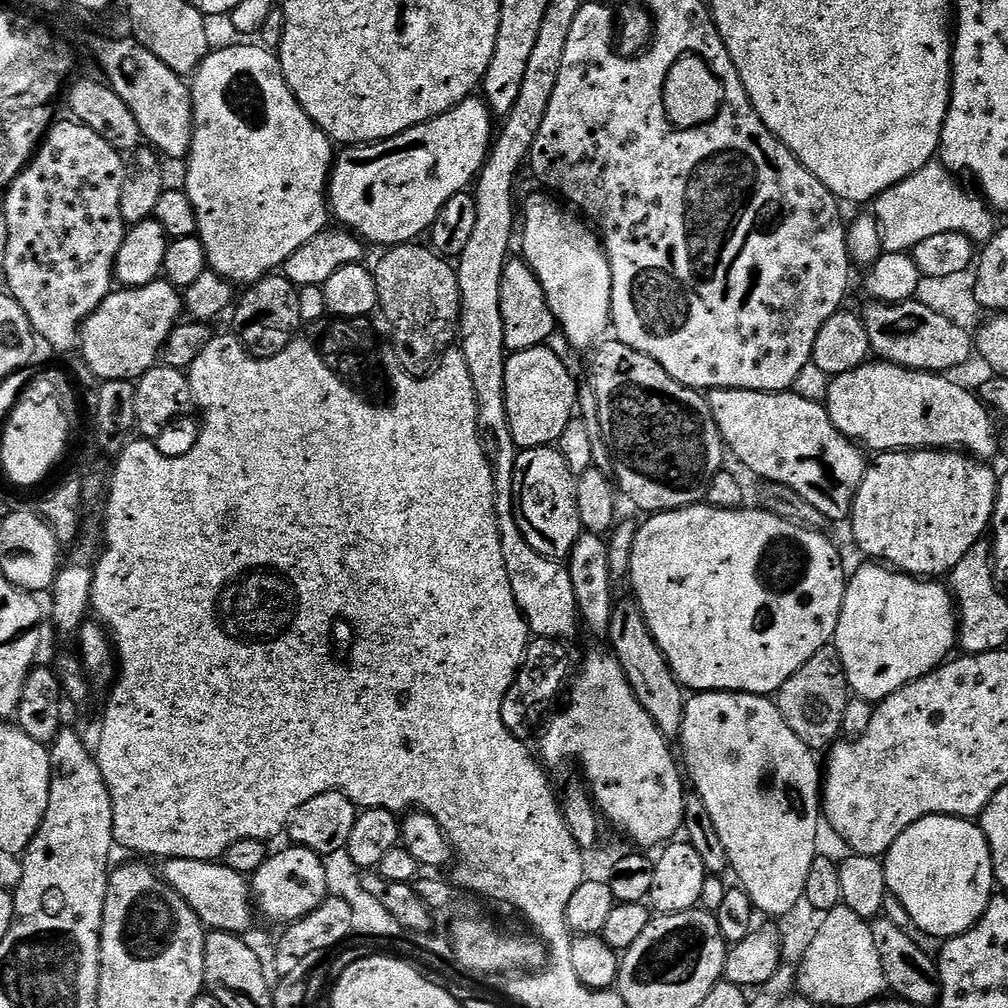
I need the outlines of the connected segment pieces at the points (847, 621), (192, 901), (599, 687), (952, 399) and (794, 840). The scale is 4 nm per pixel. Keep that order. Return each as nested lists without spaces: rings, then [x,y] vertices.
[[[880,562],[864,563],[868,564],[862,565],[861,568],[853,574],[853,576],[851,573],[850,579],[847,581],[844,590],[842,610],[840,611],[838,626],[836,627],[836,635],[834,637],[834,647],[837,654],[842,658],[842,666],[846,670],[849,689],[851,689],[851,691],[861,700],[879,702],[887,698],[890,694],[894,694],[898,690],[902,690],[910,682],[914,682],[918,678],[928,676],[930,673],[936,671],[941,664],[945,663],[945,661],[953,655],[954,649],[958,644],[958,613],[954,607],[951,591],[949,591],[943,583],[933,582],[928,578],[909,576],[899,570],[893,570],[891,567],[885,566]]]
[[[174,858],[163,861],[162,879],[194,910],[205,929],[214,932],[247,933],[254,917],[254,901],[245,873],[230,870],[223,862]]]
[[[596,648],[584,656],[580,664],[580,673],[571,681],[572,693],[568,696],[568,705],[548,724],[544,737],[540,740],[538,756],[545,765],[564,764],[567,760],[577,760],[584,771],[583,783],[591,793],[601,817],[608,820],[624,836],[629,836],[636,844],[652,848],[671,841],[675,832],[684,827],[684,798],[686,795],[685,777],[682,775],[678,756],[672,753],[669,737],[658,730],[654,718],[646,714],[646,706],[638,702],[622,666],[611,651]]]
[[[869,362],[832,377],[826,407],[830,422],[834,422],[843,436],[865,449],[873,448],[876,454],[901,450],[967,450],[977,457],[988,458],[984,456],[996,452],[993,413],[975,391],[967,392],[944,374]]]
[[[697,692],[689,695],[684,706],[678,743],[684,747],[682,764],[686,769],[687,779],[696,783],[695,795],[700,796],[706,810],[710,810],[710,819],[714,821],[714,827],[718,830],[718,838],[722,838],[722,846],[726,846],[731,871],[736,871],[736,876],[740,879],[737,880],[739,887],[752,899],[753,909],[757,913],[765,912],[774,918],[790,914],[795,903],[804,898],[806,878],[810,878],[810,866],[817,858],[815,839],[818,822],[822,818],[822,764],[821,761],[820,764],[816,761],[817,753],[808,748],[806,742],[802,742],[802,738],[798,738],[798,734],[790,730],[790,726],[786,726],[786,718],[782,718],[782,714],[769,697],[751,696],[749,692]]]

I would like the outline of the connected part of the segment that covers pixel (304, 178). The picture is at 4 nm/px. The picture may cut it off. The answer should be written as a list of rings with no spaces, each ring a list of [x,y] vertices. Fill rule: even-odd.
[[[239,42],[226,49],[209,51],[208,57],[200,63],[200,67],[191,77],[190,87],[192,89],[192,149],[186,157],[188,173],[184,176],[182,188],[193,204],[193,214],[196,216],[195,235],[200,237],[202,246],[206,250],[208,267],[211,271],[223,276],[233,285],[251,286],[265,276],[271,276],[277,270],[283,269],[290,254],[294,254],[294,250],[306,246],[310,238],[314,238],[319,232],[329,227],[330,208],[326,203],[326,189],[334,163],[334,151],[332,152],[334,144],[328,139],[328,135],[308,117],[306,110],[302,110],[298,98],[294,98],[280,69],[279,55],[259,43]]]

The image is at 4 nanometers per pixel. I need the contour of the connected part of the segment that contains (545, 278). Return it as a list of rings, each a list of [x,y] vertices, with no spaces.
[[[543,195],[532,196],[525,204],[524,201],[522,204],[523,259],[534,270],[534,274],[546,294],[559,331],[561,333],[564,331],[565,338],[576,348],[584,348],[587,344],[592,343],[595,345],[605,335],[603,332],[609,331],[612,319],[612,275],[608,256],[604,253],[604,245],[599,235],[579,215],[573,214],[563,203],[557,202],[551,195]]]

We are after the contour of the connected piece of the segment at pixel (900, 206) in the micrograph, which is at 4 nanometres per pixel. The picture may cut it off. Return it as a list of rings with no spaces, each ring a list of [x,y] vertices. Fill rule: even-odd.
[[[933,162],[927,164],[922,170],[910,174],[902,182],[890,186],[881,196],[871,201],[870,212],[875,216],[877,224],[880,225],[880,246],[884,252],[907,252],[911,253],[926,238],[934,238],[937,234],[950,234],[955,232],[957,236],[965,236],[972,241],[973,245],[983,246],[996,235],[998,231],[997,217],[993,209],[979,195],[971,196],[968,192],[960,189],[960,184],[955,175],[944,167],[943,163]]]

